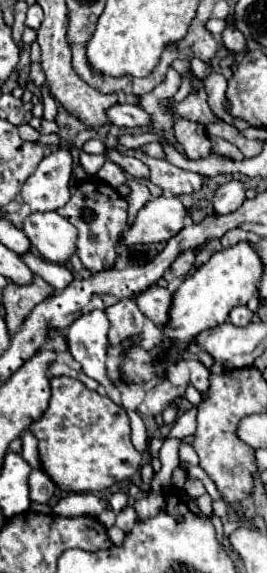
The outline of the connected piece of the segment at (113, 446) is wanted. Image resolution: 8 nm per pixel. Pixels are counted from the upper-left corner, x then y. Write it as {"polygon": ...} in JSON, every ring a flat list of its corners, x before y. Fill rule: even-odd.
{"polygon":[[50,377,50,405,46,413,30,425,30,431,38,439,40,467,42,471,66,493,102,491,124,479,130,479,142,467,142,455,130,441,130,419,128,413,108,397,86,389,78,379,72,377]]}

